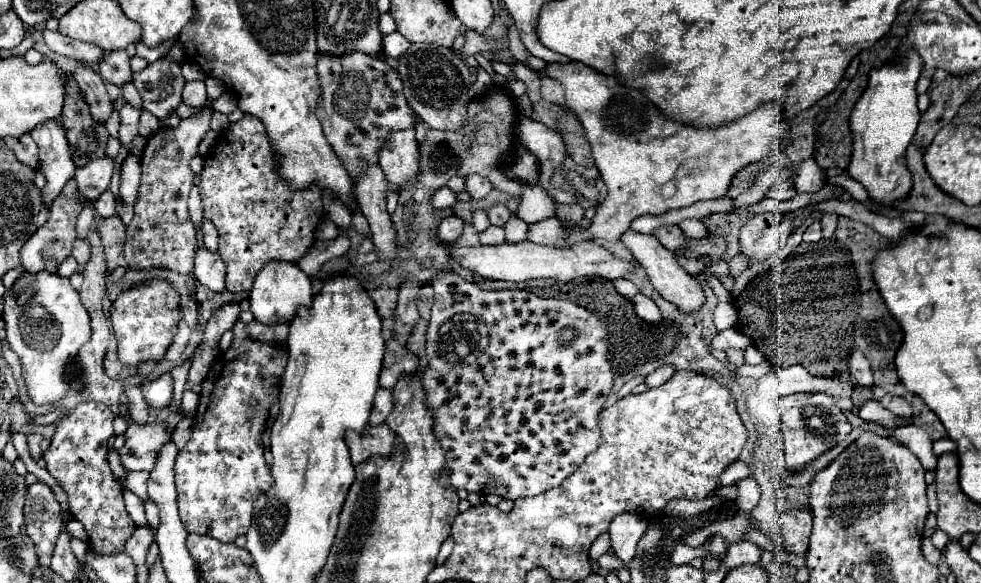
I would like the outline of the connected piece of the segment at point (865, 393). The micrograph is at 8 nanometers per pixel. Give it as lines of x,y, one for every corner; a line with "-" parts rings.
855,388
853,390
853,404
857,406
857,408
861,408
865,402
869,402
869,400
877,400
875,398
875,394
873,394
873,388

